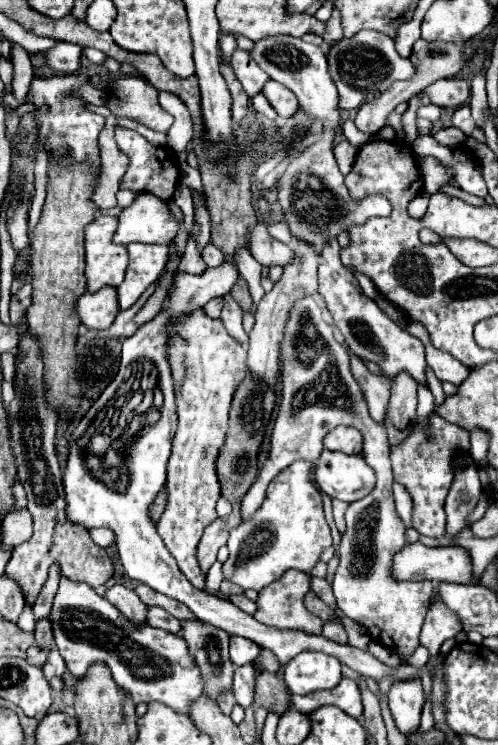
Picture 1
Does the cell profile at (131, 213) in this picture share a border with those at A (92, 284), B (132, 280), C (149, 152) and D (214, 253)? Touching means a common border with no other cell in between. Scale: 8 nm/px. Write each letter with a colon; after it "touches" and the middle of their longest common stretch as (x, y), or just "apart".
A: touches (113, 234)
B: touches (146, 243)
C: touches (153, 195)
D: apart

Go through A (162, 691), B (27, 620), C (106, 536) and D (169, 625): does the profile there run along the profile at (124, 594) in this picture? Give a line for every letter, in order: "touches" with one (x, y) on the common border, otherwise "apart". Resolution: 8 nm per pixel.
A: touches (123, 613)
B: apart
C: apart
D: touches (146, 614)

